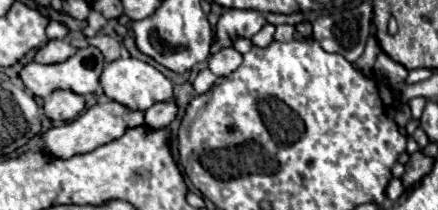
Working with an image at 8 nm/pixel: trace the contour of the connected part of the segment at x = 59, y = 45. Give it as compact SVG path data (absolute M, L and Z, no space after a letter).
M50 39L48 43L44 43L36 51L34 61L36 63L44 63L44 65L48 65L48 63L62 63L68 57L72 57L74 53L76 53L76 49L68 41L64 41L64 39Z

